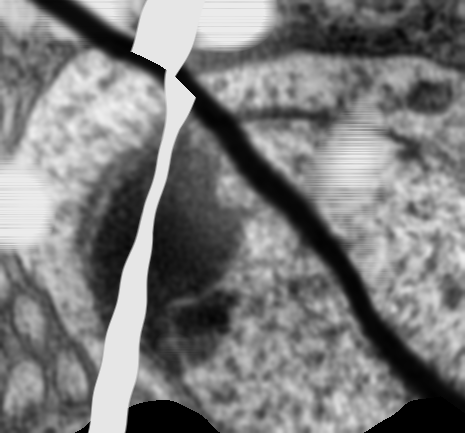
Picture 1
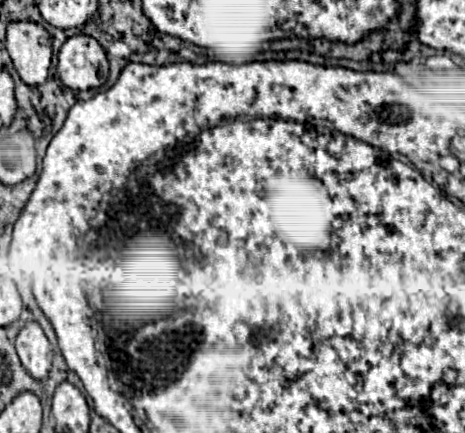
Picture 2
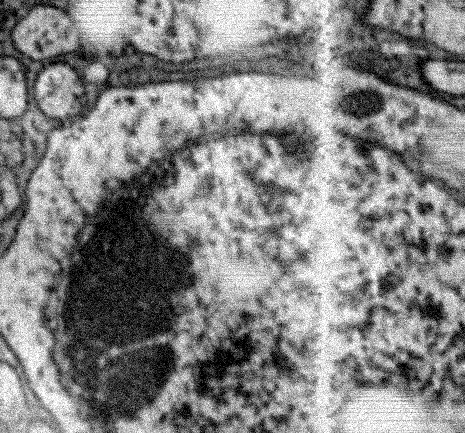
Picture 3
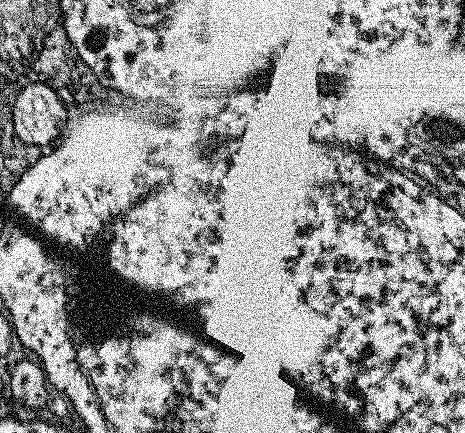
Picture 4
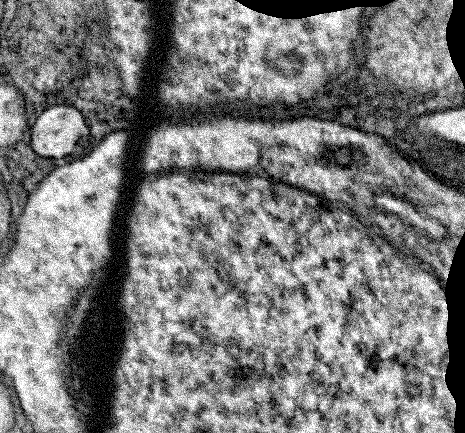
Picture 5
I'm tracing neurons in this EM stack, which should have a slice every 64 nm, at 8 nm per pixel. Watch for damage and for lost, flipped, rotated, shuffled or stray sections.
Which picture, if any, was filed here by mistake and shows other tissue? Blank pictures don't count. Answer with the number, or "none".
none

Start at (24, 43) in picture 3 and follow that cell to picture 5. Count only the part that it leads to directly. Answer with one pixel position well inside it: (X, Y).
(45, 78)

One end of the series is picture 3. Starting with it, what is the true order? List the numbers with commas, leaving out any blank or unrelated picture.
3, 2, 1, 5, 4

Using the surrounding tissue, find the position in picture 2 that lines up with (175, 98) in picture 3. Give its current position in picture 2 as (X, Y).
(198, 79)

